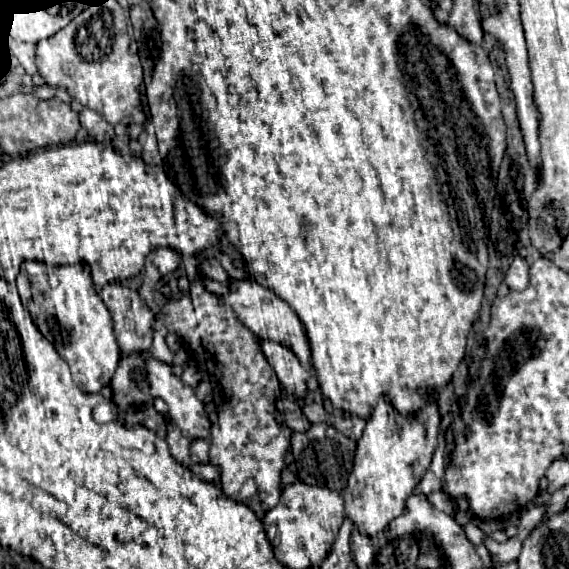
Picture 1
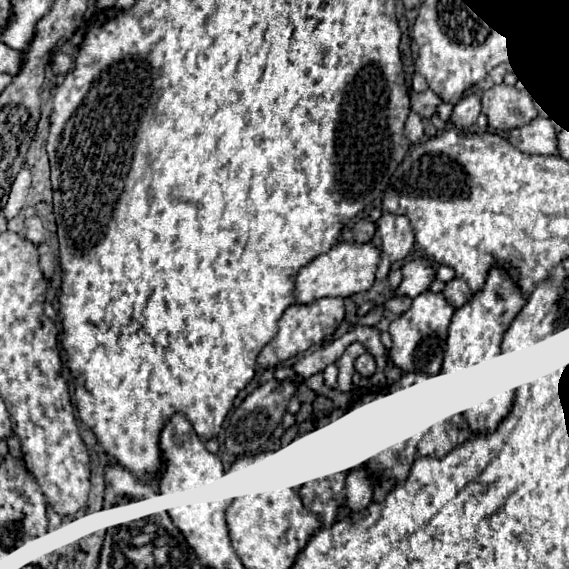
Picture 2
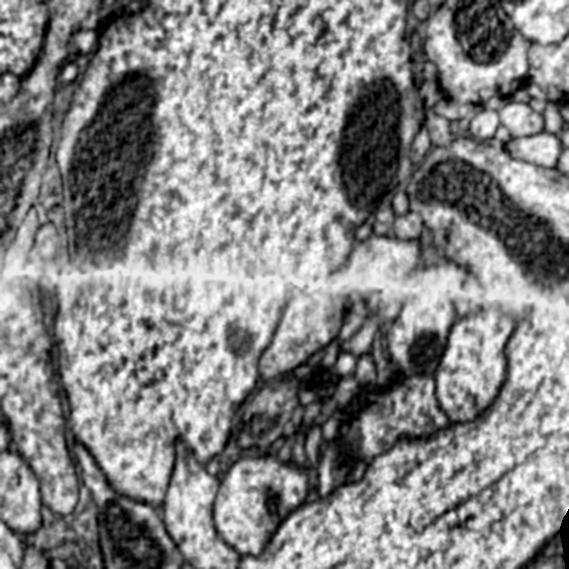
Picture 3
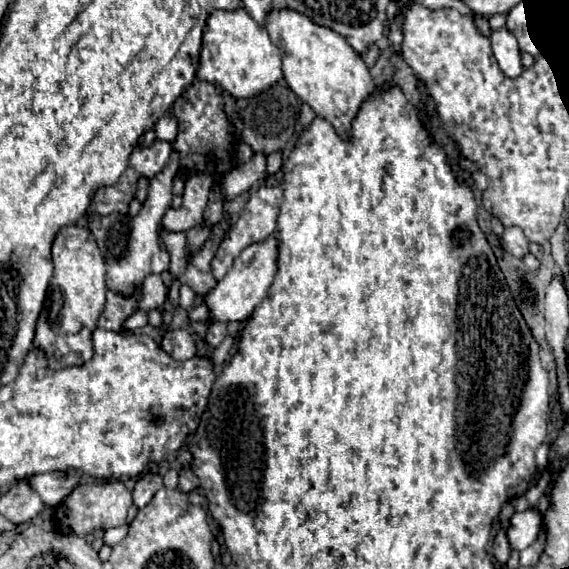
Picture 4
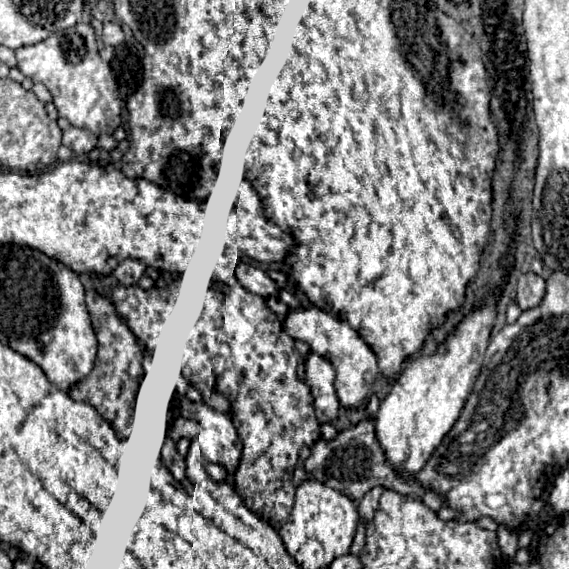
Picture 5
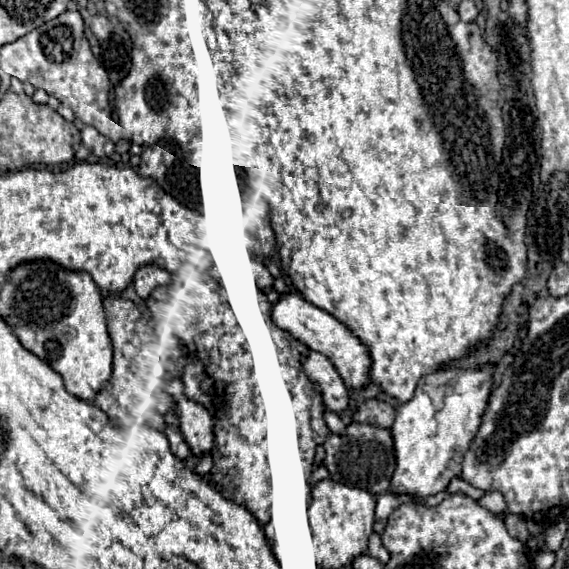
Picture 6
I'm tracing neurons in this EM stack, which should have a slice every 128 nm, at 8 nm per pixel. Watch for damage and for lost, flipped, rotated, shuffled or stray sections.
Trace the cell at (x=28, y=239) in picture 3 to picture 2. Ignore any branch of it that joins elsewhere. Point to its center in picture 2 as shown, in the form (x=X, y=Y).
(x=15, y=201)

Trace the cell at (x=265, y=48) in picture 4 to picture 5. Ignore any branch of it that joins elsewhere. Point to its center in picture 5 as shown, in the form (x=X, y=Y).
(x=322, y=524)

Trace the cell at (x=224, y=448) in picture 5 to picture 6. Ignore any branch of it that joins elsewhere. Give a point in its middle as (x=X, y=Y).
(x=197, y=427)

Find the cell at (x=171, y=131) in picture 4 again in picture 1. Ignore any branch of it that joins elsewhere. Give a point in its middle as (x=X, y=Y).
(x=209, y=473)

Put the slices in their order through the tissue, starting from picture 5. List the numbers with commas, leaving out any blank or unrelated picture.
5, 6, 1, 4, 2, 3

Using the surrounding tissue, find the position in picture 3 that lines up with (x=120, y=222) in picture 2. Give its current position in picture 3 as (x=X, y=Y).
(x=137, y=240)

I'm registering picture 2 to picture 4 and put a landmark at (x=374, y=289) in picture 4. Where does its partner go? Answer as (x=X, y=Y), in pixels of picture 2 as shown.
(x=193, y=243)

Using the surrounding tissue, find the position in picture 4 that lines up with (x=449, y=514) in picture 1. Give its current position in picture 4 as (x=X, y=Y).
(x=378, y=18)

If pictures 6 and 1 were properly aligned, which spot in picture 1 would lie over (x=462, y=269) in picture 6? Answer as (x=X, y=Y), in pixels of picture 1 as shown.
(x=423, y=276)

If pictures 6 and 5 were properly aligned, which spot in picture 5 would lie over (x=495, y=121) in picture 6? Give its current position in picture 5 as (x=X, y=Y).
(x=496, y=124)

